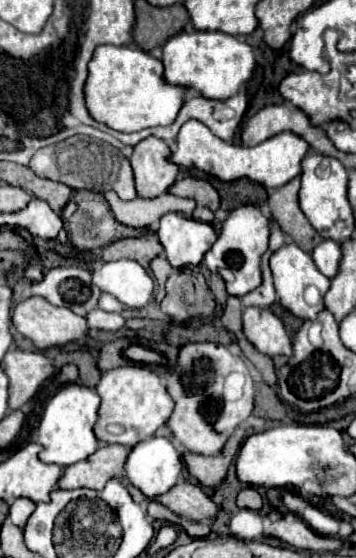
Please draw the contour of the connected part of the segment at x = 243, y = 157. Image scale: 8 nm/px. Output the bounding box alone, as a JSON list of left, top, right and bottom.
[170,120,310,188]

